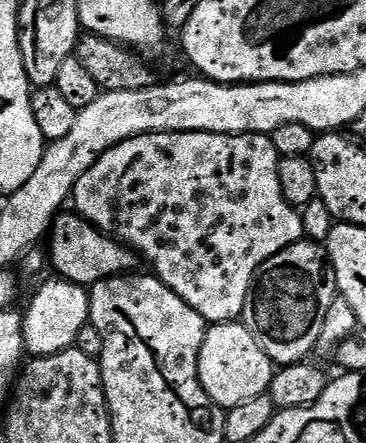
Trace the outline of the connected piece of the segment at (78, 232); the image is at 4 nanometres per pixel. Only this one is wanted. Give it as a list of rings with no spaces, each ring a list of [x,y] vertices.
[[[61,214],[56,217],[50,229],[52,240],[52,264],[63,279],[71,284],[91,286],[108,276],[128,274],[138,263],[138,257],[130,248],[121,246],[113,237],[98,231],[93,224],[83,220],[78,214]]]

